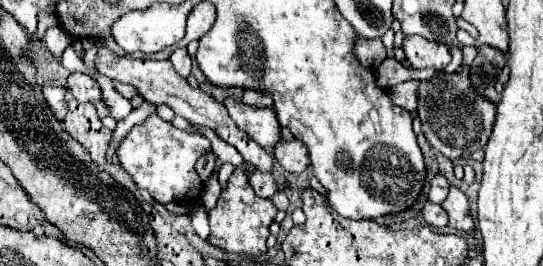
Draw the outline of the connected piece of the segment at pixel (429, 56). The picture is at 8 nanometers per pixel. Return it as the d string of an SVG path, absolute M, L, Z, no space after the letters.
M419 36L403 40L403 50L413 68L433 68L443 70L451 62L451 52L447 44L431 42Z

